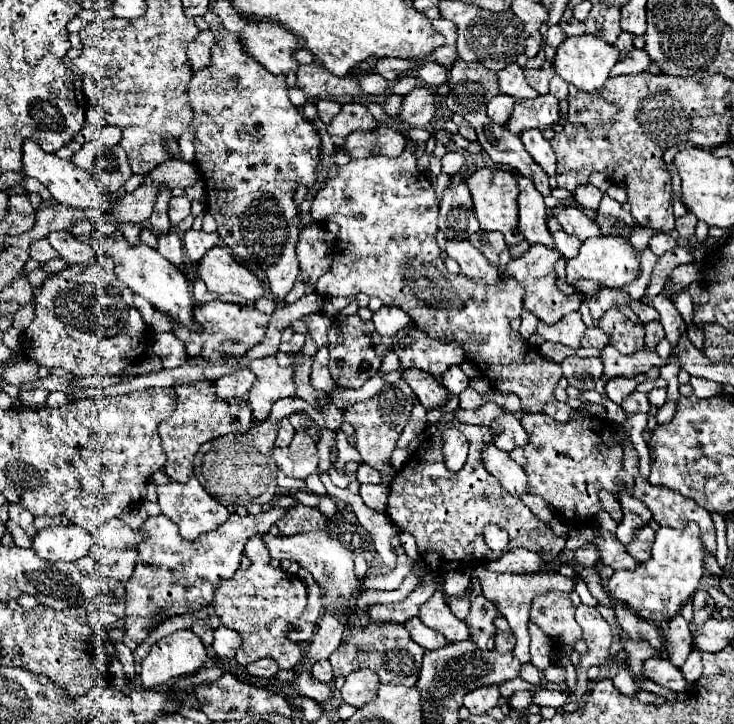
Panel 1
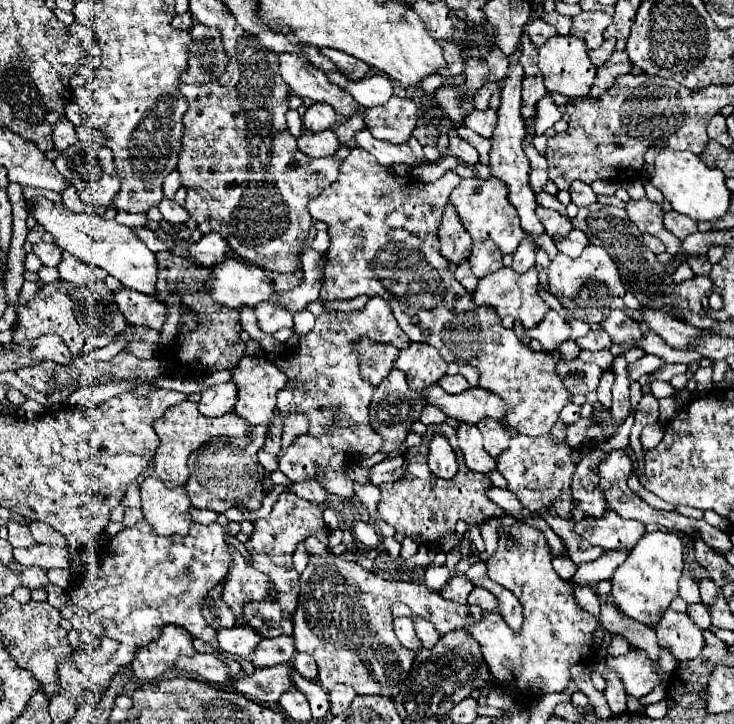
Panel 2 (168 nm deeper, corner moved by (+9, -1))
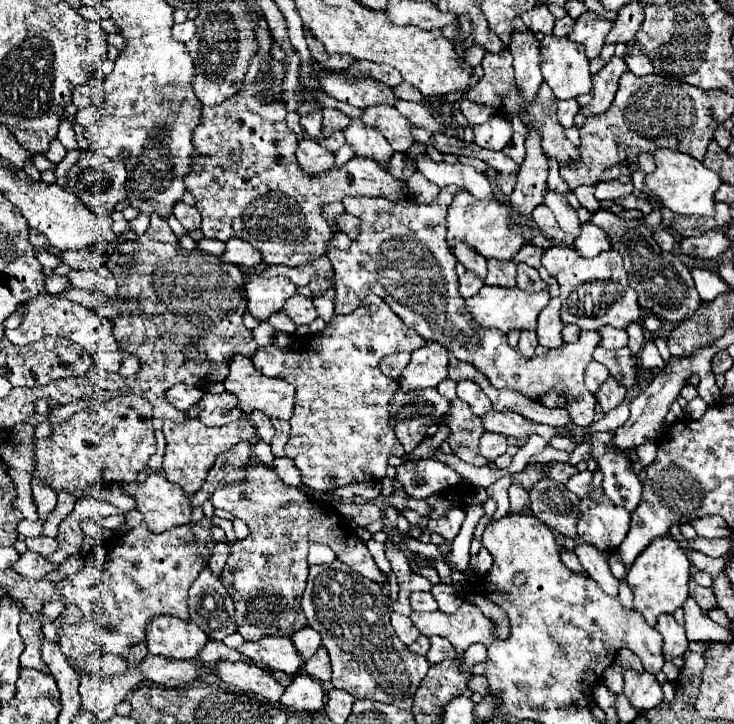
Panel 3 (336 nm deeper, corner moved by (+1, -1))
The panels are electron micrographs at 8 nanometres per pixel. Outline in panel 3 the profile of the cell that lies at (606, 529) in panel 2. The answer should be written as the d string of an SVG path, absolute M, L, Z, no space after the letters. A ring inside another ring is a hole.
M600 469L594 471L592 485L594 485L594 495L590 495L590 499L580 499L576 531L580 539L608 553L624 541L630 529L630 513L622 507L616 507L606 497L602 489Z

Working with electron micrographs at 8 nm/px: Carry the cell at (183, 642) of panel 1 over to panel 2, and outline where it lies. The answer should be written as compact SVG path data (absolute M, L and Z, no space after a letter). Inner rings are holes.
M166 625L156 641L138 647L132 661L132 673L142 681L156 681L168 675L180 657L192 657L194 653L192 635L182 627Z

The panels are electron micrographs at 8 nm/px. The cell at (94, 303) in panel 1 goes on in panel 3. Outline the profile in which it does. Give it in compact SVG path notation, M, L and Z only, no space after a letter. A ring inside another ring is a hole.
M42 293L36 299L30 299L26 317L22 319L20 327L16 329L4 329L4 337L10 339L14 345L28 345L34 343L46 335L60 335L66 337L82 347L86 347L90 353L94 351L116 351L116 339L112 335L112 321L106 317L96 315L96 311L90 311L78 303L72 303L68 299L60 299L58 295Z

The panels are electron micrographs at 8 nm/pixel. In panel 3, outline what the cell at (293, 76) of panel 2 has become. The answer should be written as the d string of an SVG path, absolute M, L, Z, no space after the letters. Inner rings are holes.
M352 119L350 127L344 131L344 135L346 135L346 143L352 147L354 155L374 159L376 163L380 163L380 167L384 171L388 169L394 149L386 143L386 139L382 139L382 135L376 129L366 127L360 119Z

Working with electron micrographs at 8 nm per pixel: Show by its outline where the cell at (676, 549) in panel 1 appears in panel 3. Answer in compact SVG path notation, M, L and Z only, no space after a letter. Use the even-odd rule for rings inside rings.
M656 539L652 541L642 555L628 569L626 581L634 593L634 609L646 619L648 625L656 625L658 617L668 613L672 615L688 597L688 579L690 579L690 561L686 551L674 539Z

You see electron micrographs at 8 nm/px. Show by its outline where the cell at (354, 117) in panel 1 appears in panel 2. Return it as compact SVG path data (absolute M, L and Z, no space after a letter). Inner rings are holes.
M326 129L318 133L304 133L298 137L298 149L310 157L332 157L340 149L340 141L336 129Z

